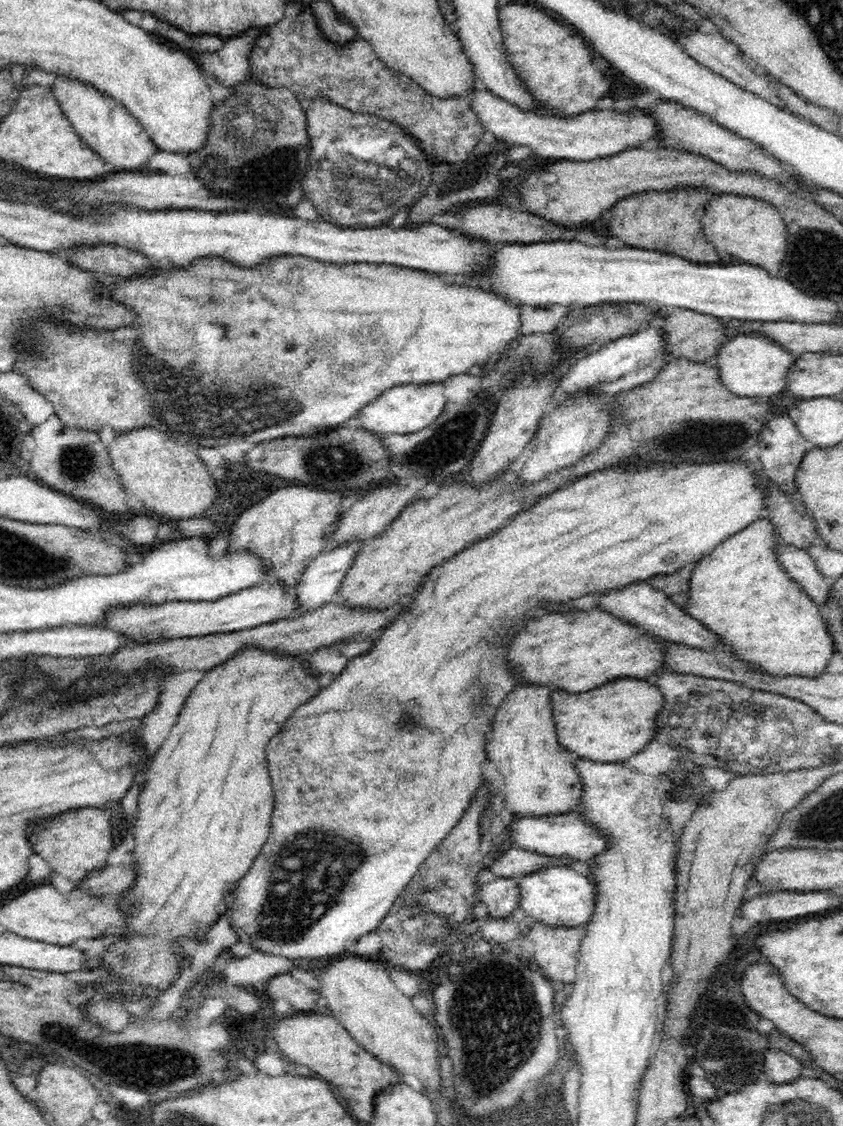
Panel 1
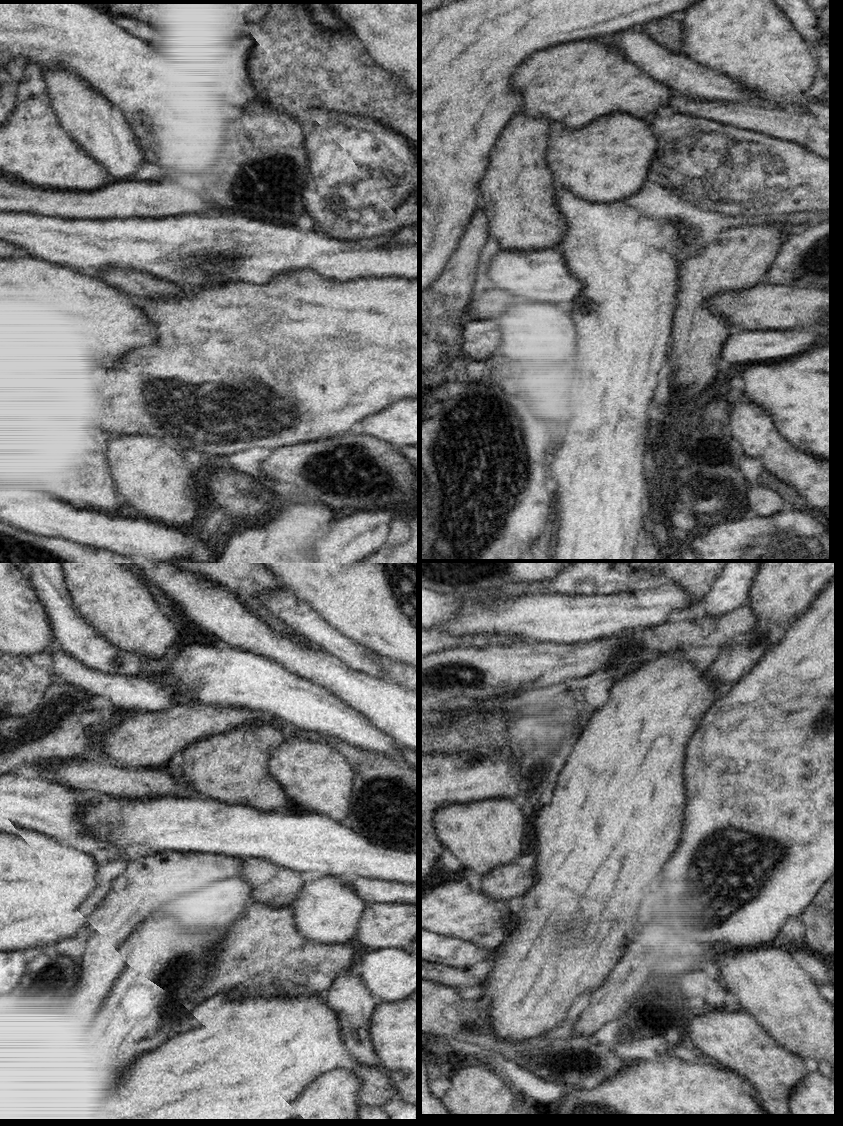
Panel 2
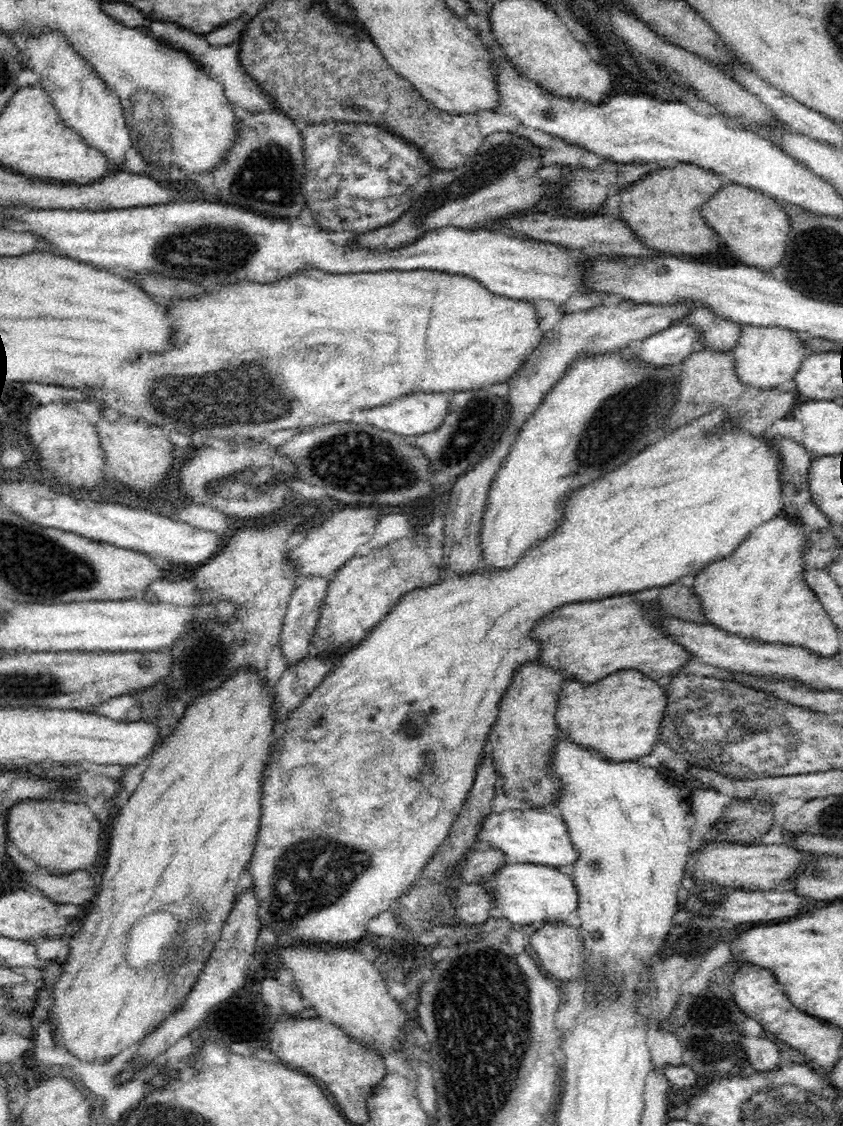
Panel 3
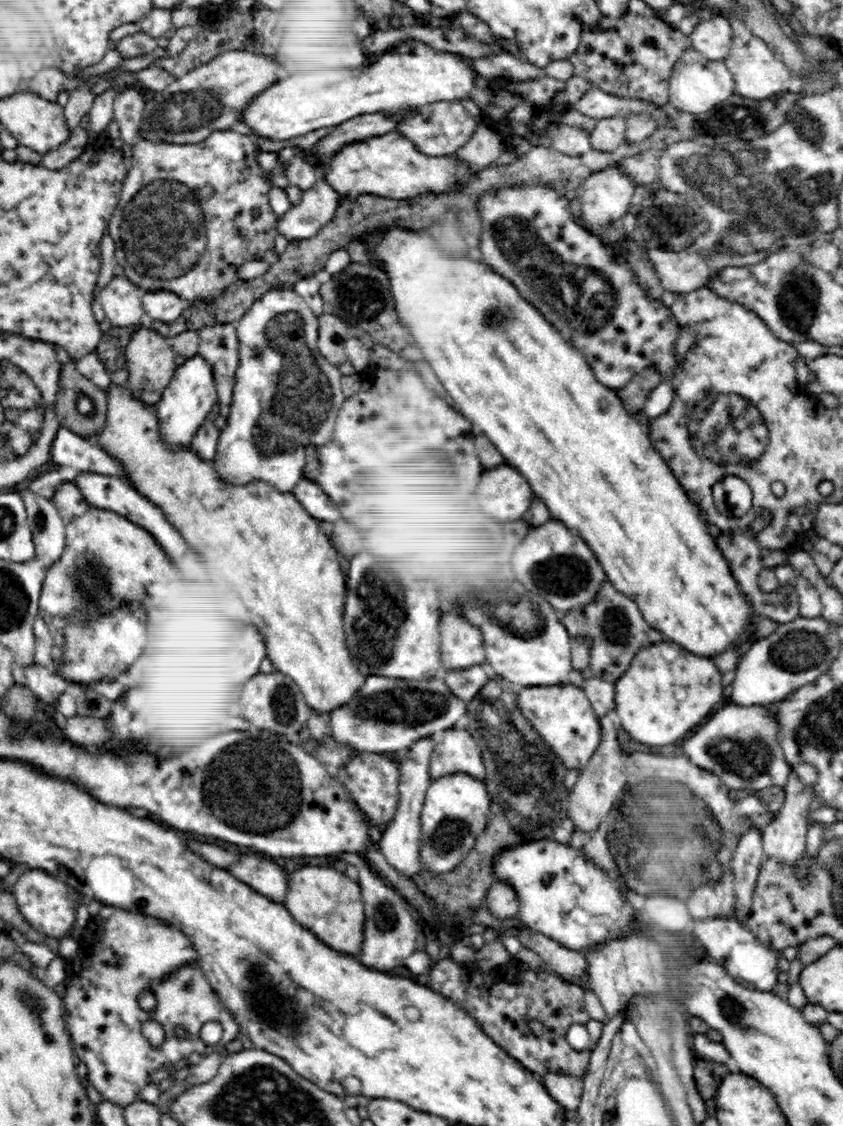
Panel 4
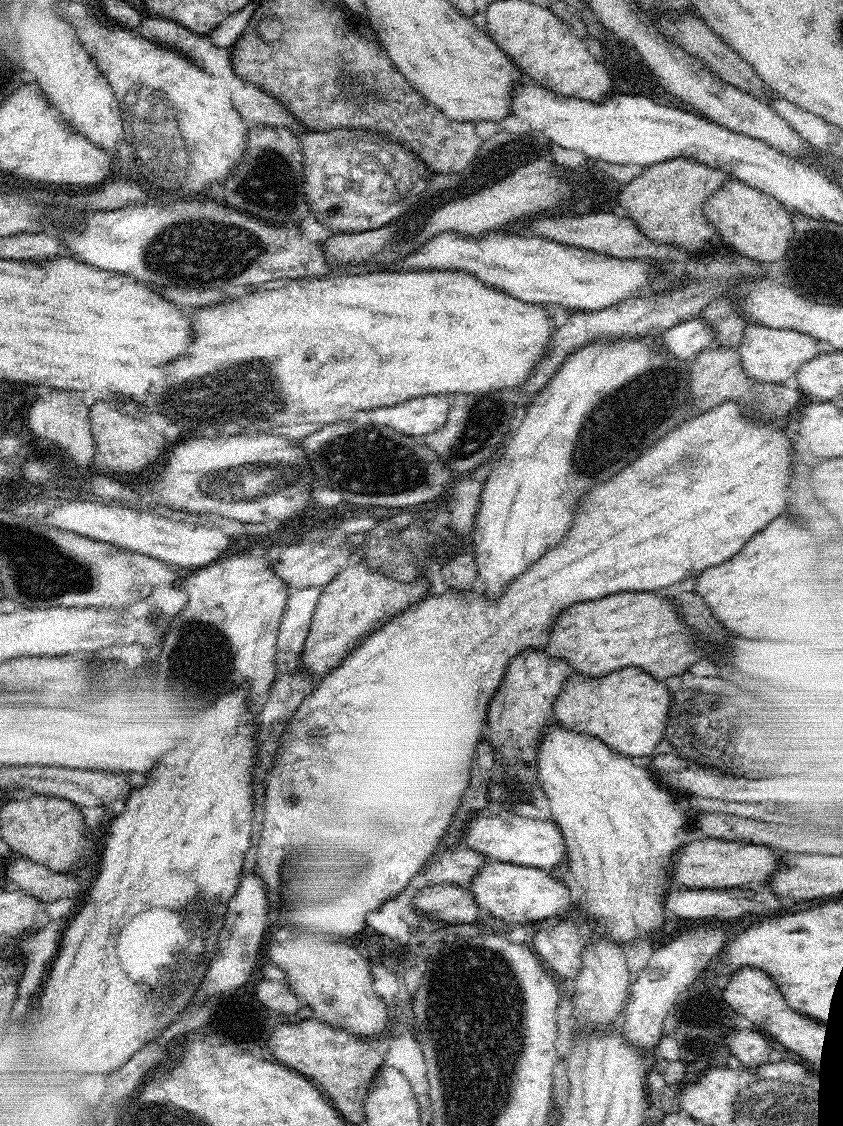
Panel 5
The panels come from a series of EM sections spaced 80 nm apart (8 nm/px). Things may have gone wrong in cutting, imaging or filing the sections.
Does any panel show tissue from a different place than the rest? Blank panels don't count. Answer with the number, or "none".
4

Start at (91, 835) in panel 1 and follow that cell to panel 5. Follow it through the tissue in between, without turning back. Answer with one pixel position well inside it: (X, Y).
(47, 830)

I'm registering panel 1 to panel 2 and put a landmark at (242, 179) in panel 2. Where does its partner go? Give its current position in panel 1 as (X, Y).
(241, 169)

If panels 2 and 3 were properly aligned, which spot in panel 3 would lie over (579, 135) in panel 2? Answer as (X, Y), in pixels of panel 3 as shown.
(588, 696)

